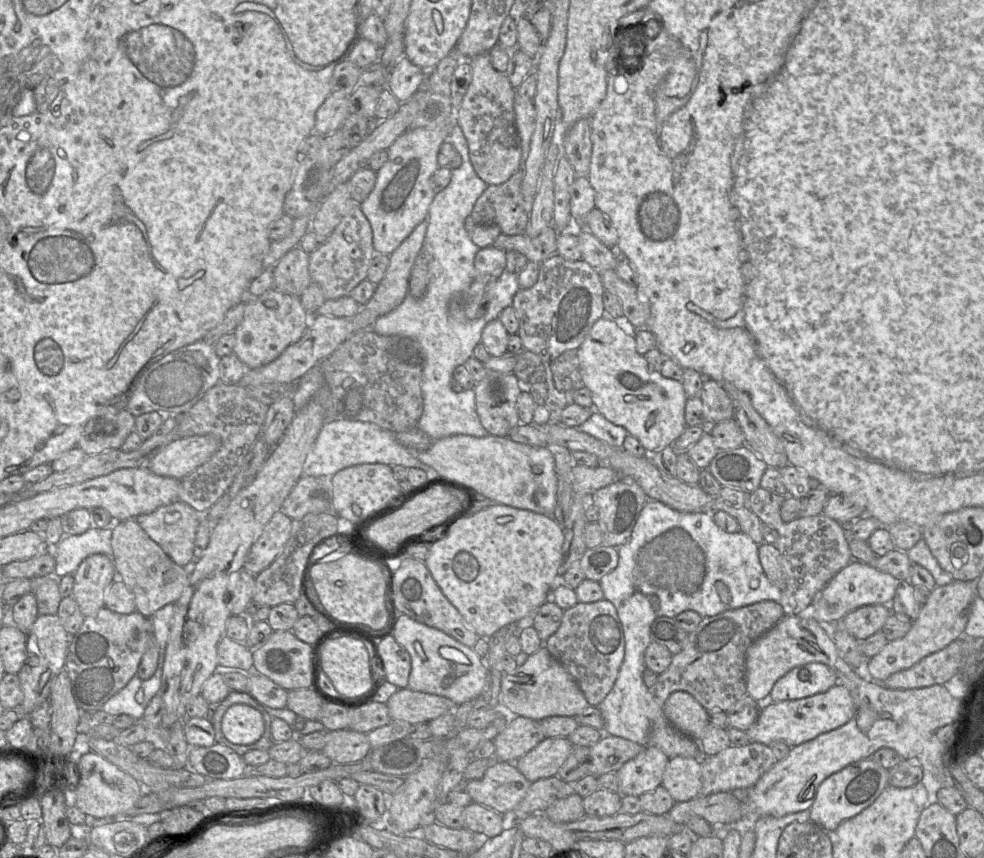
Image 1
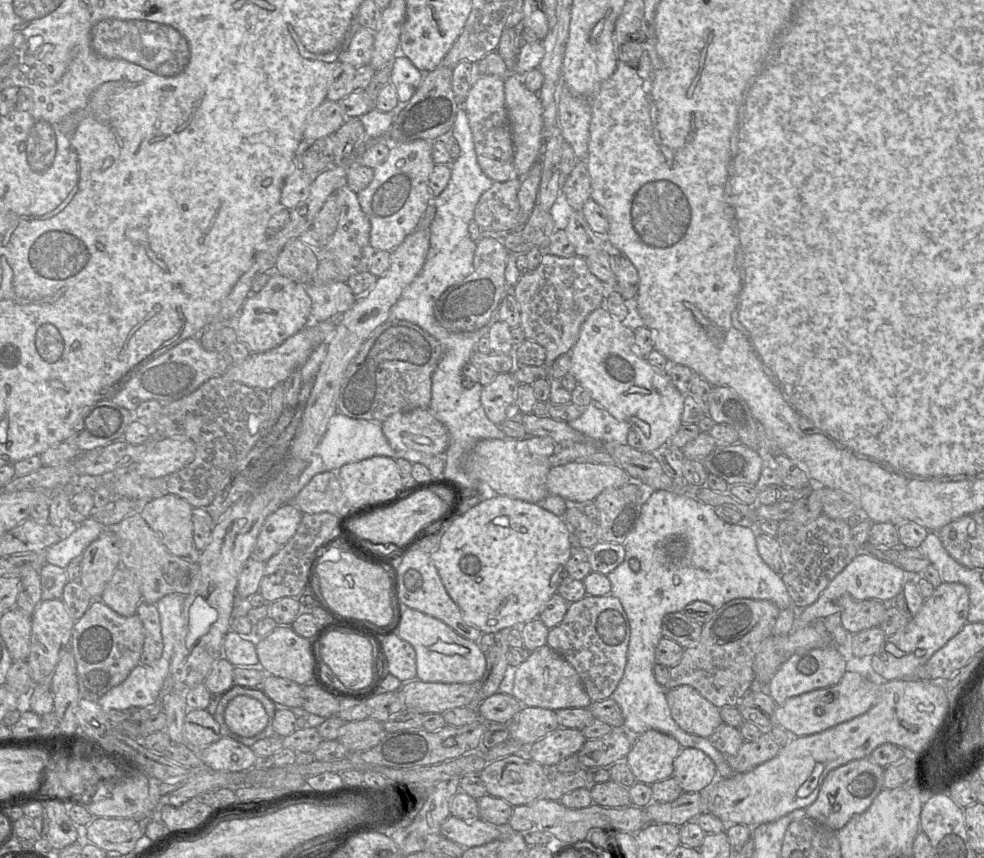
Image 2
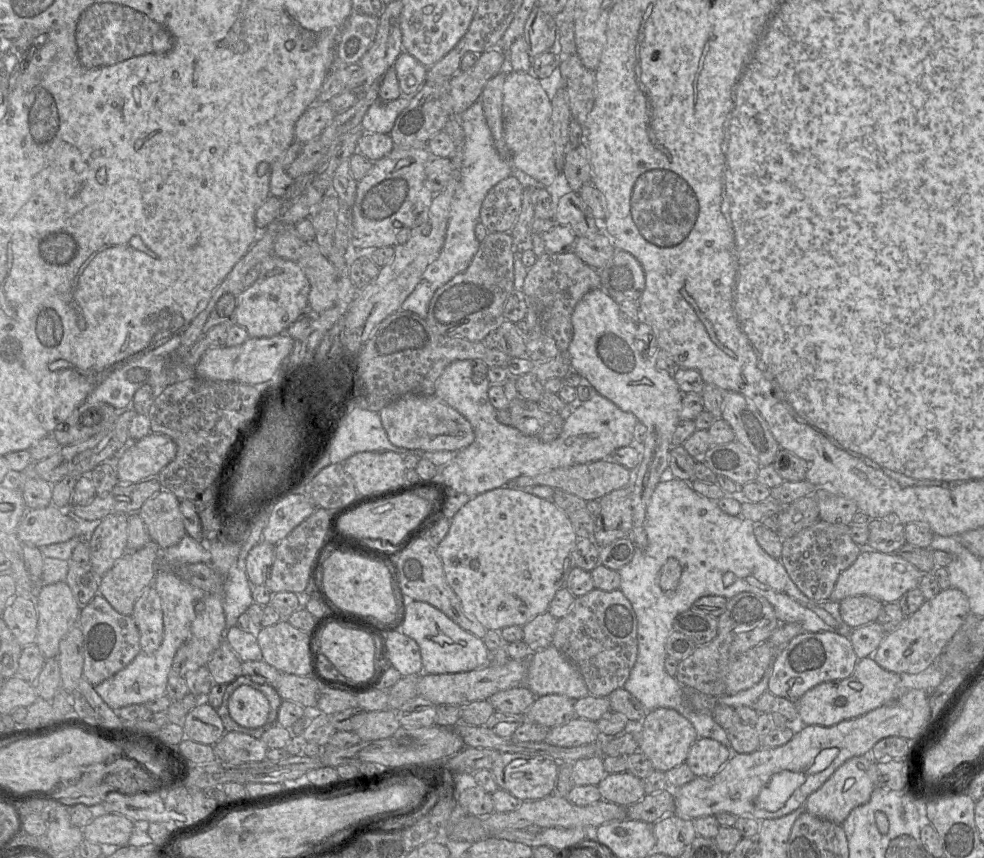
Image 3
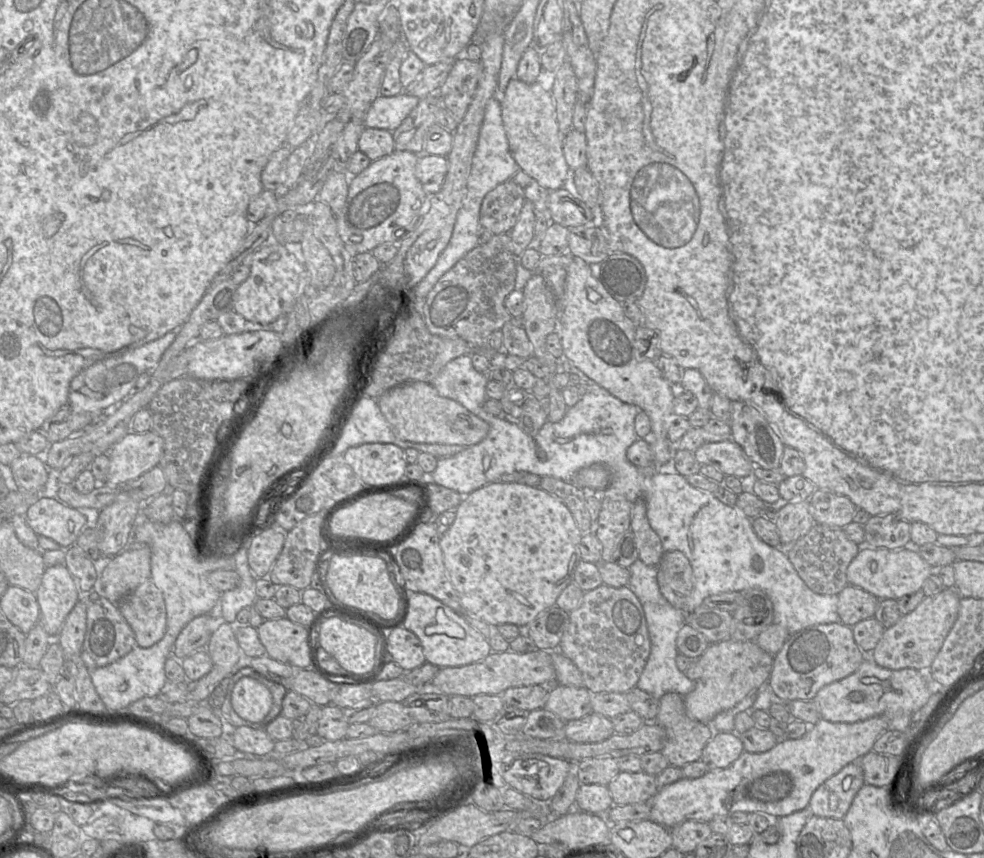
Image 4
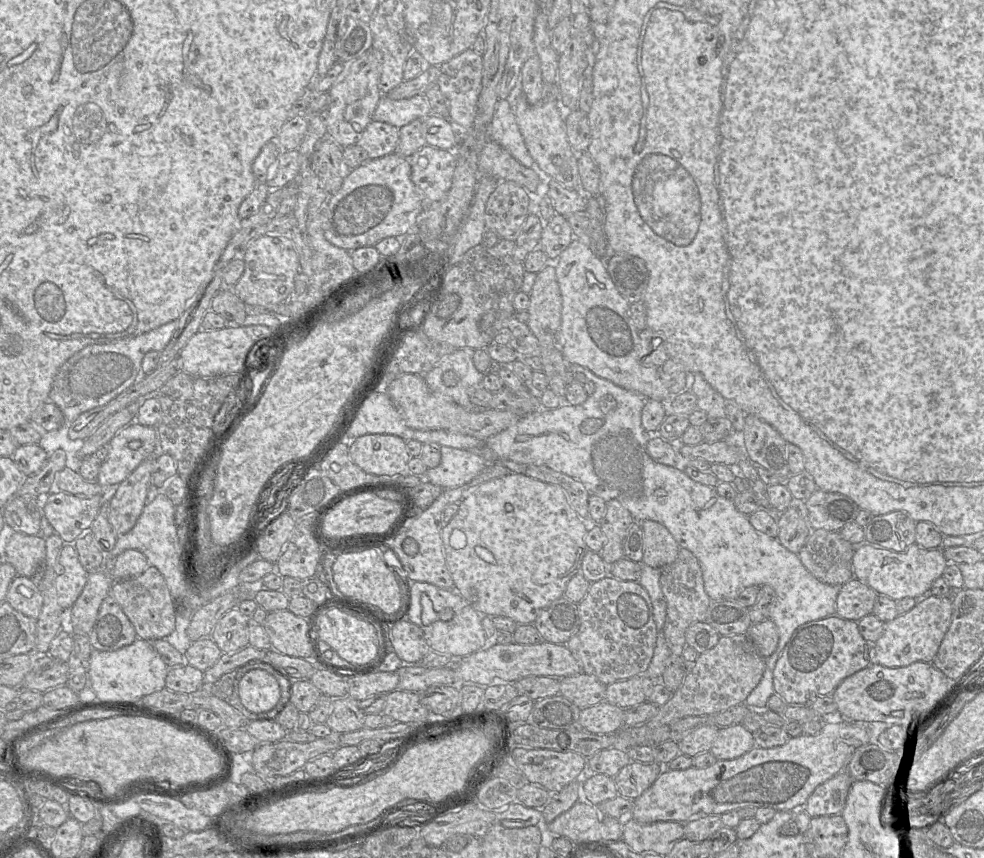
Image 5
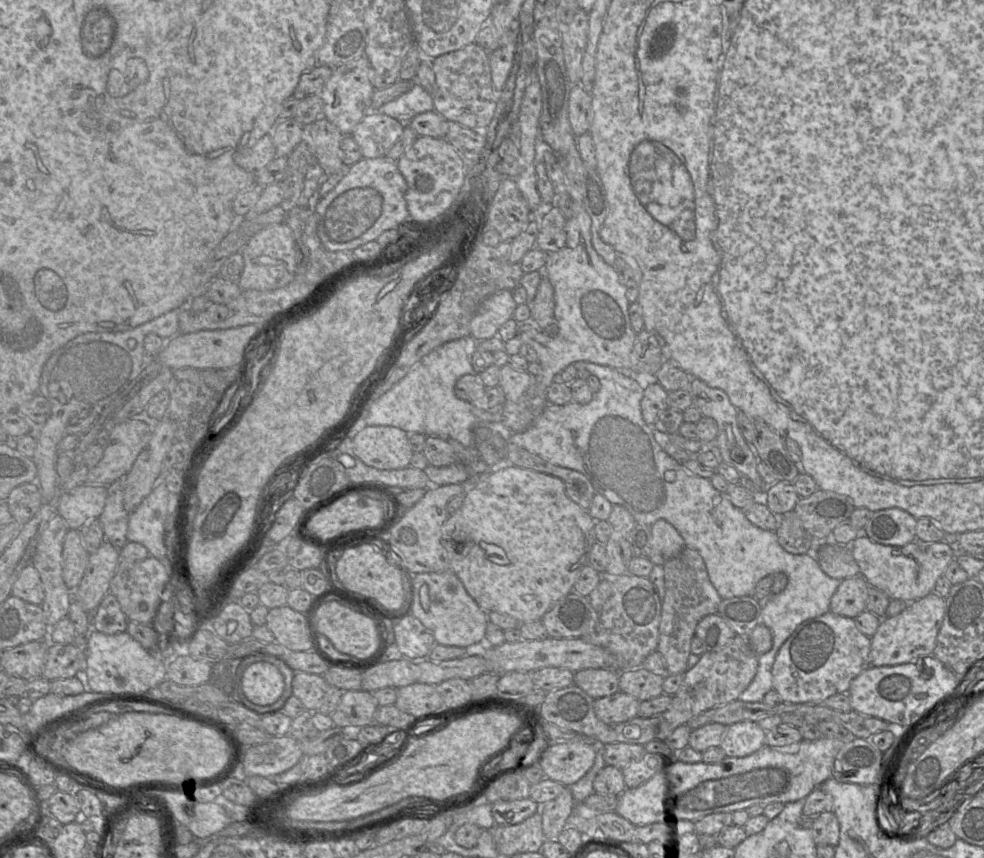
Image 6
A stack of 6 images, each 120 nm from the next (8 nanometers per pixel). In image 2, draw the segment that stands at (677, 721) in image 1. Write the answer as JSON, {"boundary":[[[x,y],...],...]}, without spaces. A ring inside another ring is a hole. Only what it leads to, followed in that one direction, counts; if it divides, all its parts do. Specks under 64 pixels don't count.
{"boundary":[[[682,685],[668,690],[666,698],[672,718],[690,734],[709,738],[723,723],[720,708],[692,686]]]}

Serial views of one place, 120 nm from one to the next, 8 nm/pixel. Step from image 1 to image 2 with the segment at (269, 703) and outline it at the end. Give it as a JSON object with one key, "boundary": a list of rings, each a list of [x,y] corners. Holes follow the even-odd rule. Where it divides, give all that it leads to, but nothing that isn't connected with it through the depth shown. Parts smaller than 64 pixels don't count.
{"boundary":[[[266,675],[263,681],[263,692],[278,707],[289,709],[302,707],[303,687],[291,680],[273,675]]]}

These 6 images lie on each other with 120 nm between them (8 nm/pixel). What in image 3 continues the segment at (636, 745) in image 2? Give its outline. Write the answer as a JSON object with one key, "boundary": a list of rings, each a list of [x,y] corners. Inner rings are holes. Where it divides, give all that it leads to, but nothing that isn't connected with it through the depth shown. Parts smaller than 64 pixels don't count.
{"boundary":[[[670,708],[649,711],[638,726],[638,746],[652,763],[654,770],[667,772],[686,762],[692,744],[698,739],[692,723]]]}

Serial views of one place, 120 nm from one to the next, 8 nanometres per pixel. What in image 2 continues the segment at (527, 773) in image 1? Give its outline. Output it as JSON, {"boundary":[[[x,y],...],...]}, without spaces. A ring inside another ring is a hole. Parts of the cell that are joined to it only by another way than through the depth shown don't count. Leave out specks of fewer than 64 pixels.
{"boundary":[[[560,727],[529,746],[529,756],[545,768],[577,755],[586,742],[581,730]]]}

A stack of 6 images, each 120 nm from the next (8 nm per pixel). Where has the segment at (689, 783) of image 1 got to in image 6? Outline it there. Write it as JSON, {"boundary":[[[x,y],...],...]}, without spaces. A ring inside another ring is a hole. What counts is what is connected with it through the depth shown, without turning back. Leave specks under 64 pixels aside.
{"boundary":[[[755,721],[737,722],[727,727],[720,743],[728,757],[745,757],[765,746],[765,731]]]}

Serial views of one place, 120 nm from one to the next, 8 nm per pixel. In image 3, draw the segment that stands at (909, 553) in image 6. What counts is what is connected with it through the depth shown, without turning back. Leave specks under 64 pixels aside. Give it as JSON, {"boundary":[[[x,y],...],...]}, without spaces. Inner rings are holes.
{"boundary":[[[861,552],[856,561],[840,573],[830,600],[840,602],[847,597],[868,596],[884,604],[897,603],[906,592],[919,588],[921,575],[914,565],[896,553]]]}

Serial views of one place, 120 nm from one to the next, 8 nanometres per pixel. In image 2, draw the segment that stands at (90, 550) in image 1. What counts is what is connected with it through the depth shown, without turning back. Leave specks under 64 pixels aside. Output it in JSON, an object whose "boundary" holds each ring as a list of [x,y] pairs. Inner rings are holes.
{"boundary":[[[89,518],[67,538],[60,539],[44,551],[46,562],[66,569],[74,558],[82,556],[84,550],[100,536],[104,529],[101,523],[94,518]]]}

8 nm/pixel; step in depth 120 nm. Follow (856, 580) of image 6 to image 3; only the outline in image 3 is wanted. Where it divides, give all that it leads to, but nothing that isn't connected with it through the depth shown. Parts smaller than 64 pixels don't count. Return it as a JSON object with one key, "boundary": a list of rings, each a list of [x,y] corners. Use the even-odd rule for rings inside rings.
{"boundary":[[[853,596],[839,602],[842,620],[852,629],[876,622],[884,603],[868,596]]]}

